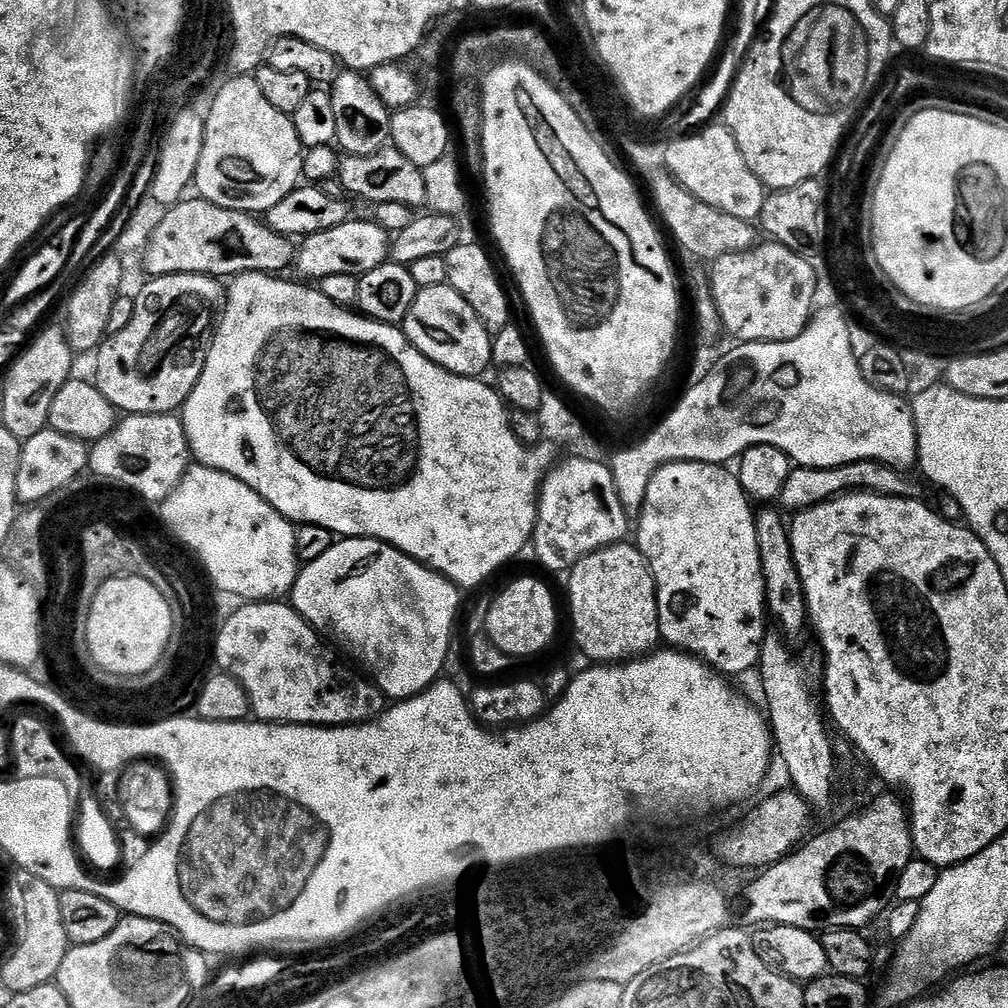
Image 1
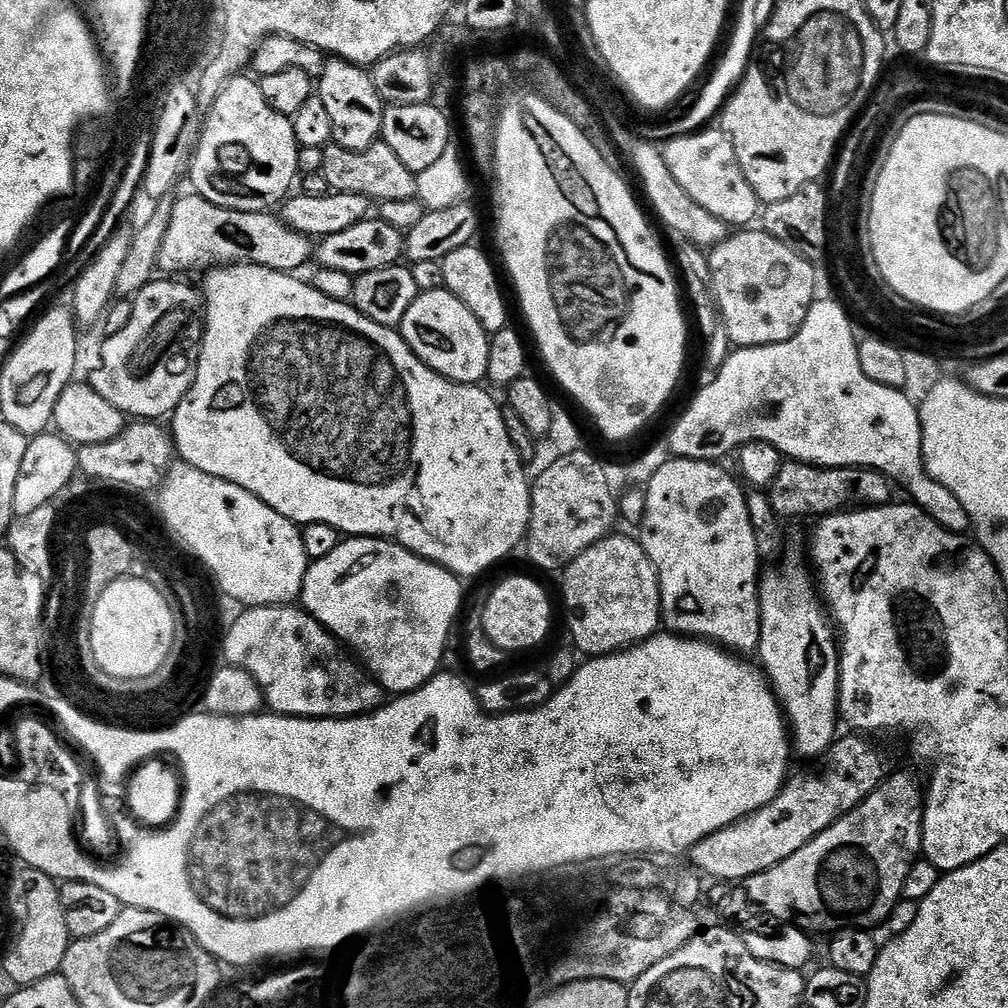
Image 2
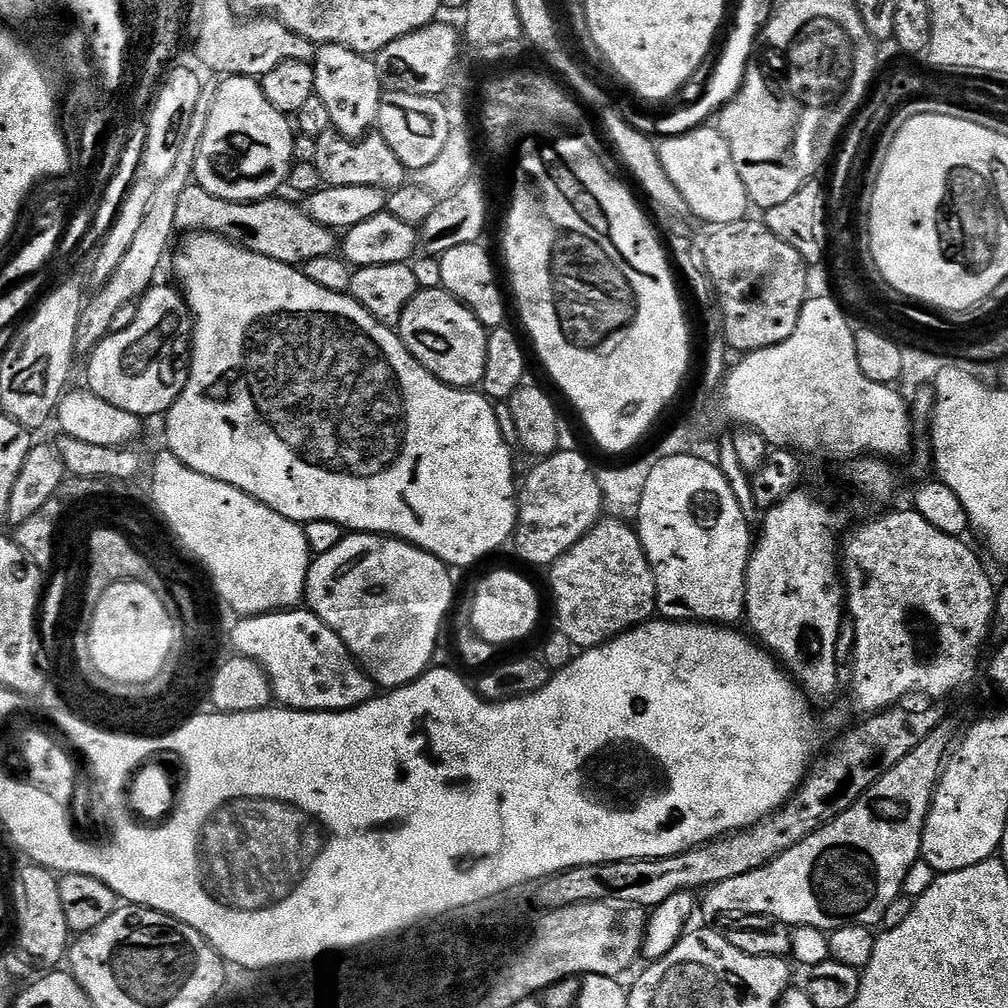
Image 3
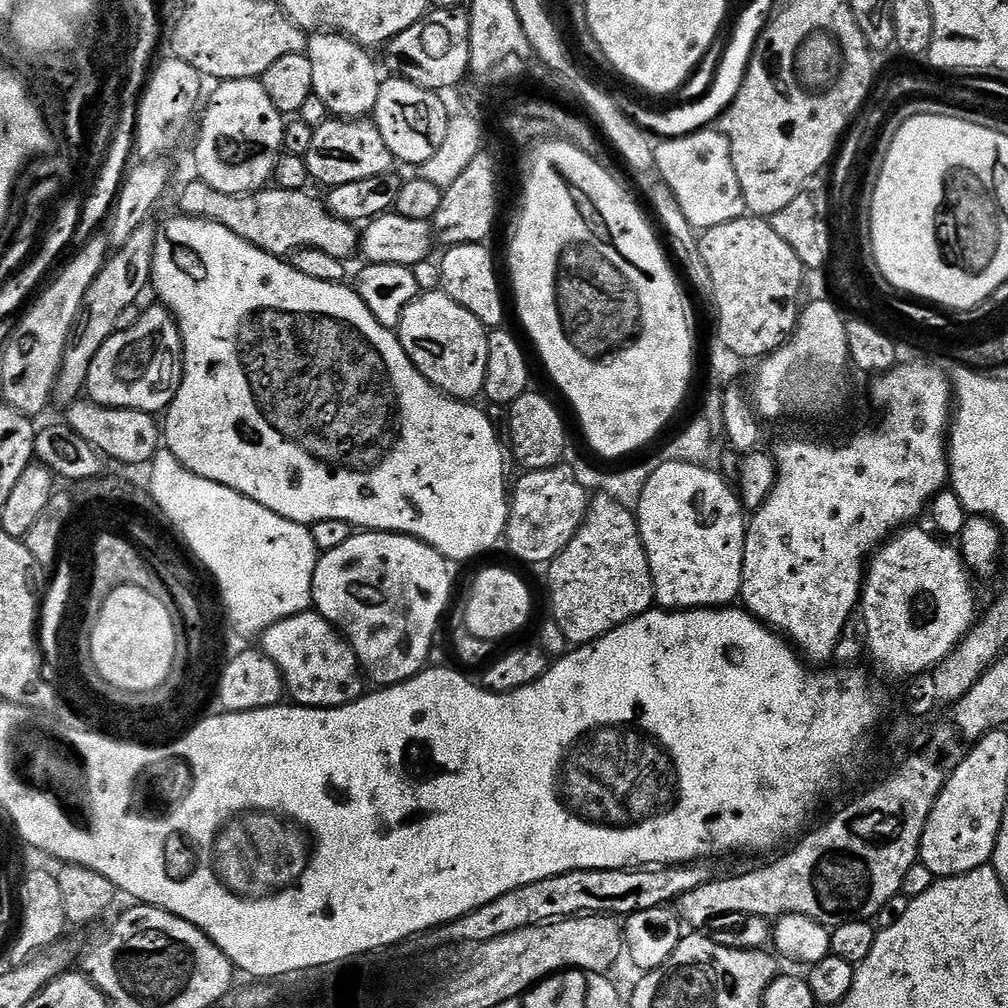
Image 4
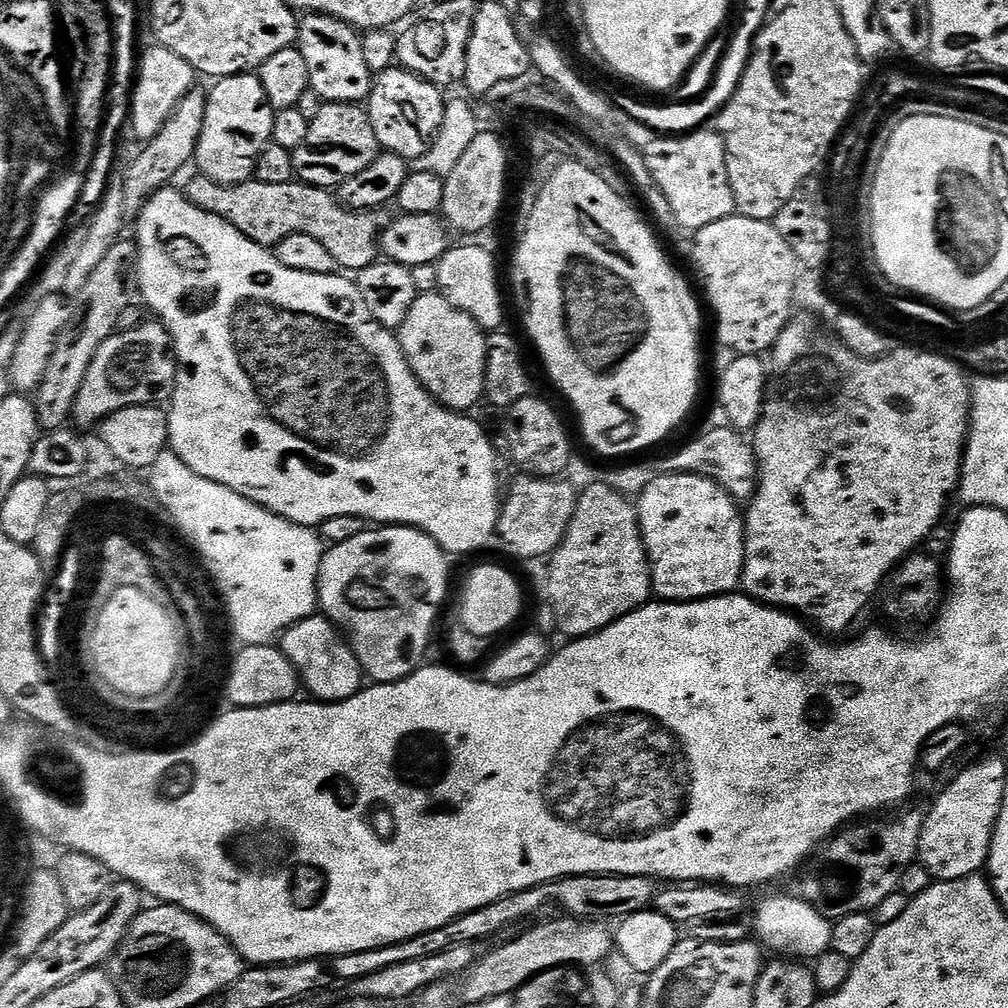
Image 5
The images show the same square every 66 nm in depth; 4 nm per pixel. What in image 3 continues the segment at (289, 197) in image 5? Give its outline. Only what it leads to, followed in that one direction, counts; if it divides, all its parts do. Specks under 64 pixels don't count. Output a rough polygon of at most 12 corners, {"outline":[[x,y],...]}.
{"outline":[[186,185],[174,222],[303,266],[337,233],[301,205],[230,202]]}

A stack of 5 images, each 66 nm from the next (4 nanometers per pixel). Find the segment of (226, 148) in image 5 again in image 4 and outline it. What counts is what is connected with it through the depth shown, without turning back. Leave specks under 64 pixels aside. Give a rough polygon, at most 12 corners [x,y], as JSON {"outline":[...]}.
{"outline":[[259,79],[225,80],[199,117],[195,175],[269,187],[285,117]]}

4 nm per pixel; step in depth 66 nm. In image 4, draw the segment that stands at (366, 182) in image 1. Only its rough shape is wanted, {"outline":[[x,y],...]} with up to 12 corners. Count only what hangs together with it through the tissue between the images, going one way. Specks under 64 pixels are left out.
{"outline":[[327,118],[304,161],[325,189],[392,172],[372,118]]}

